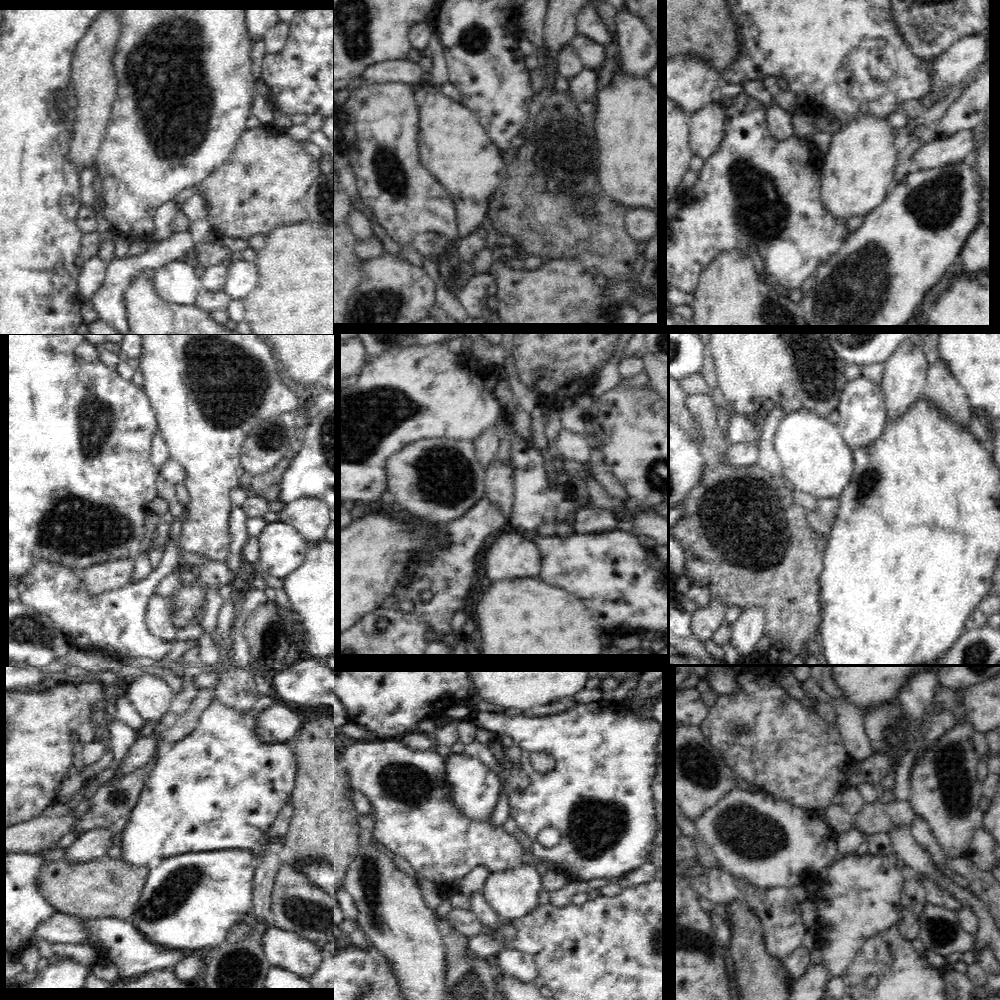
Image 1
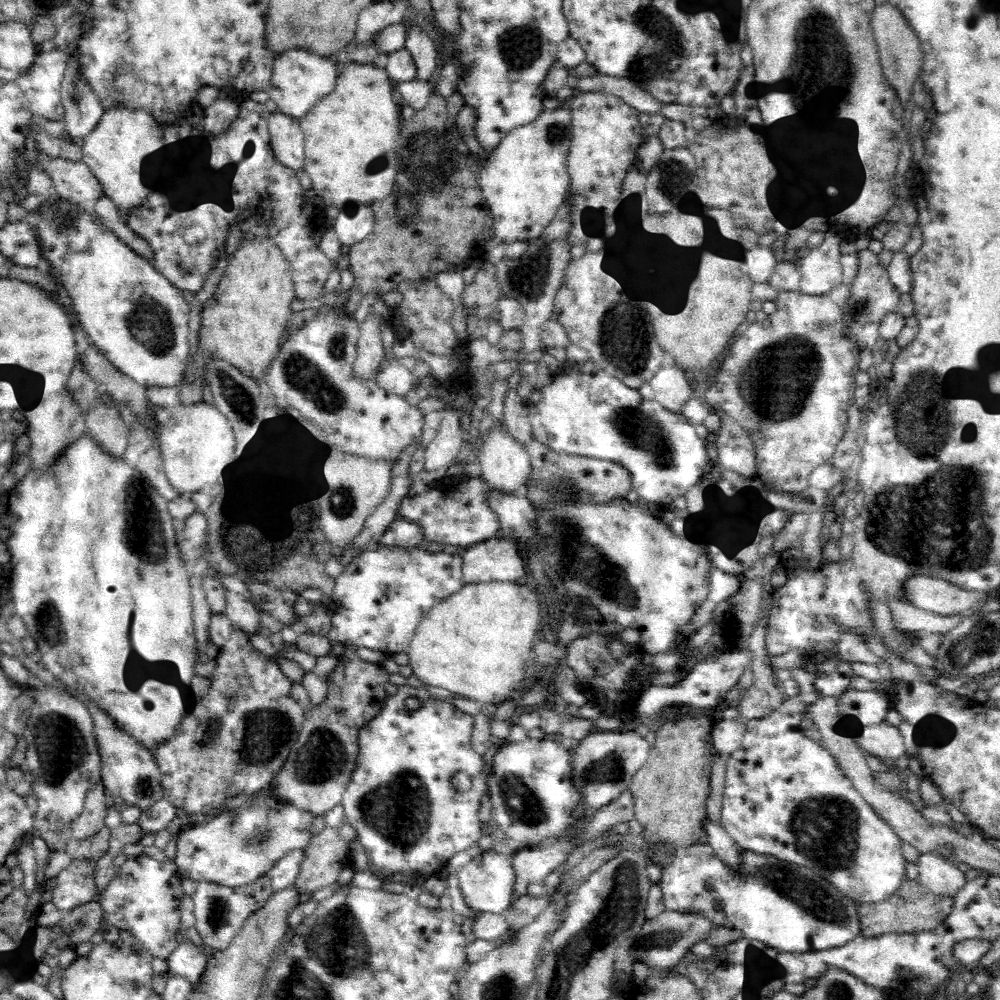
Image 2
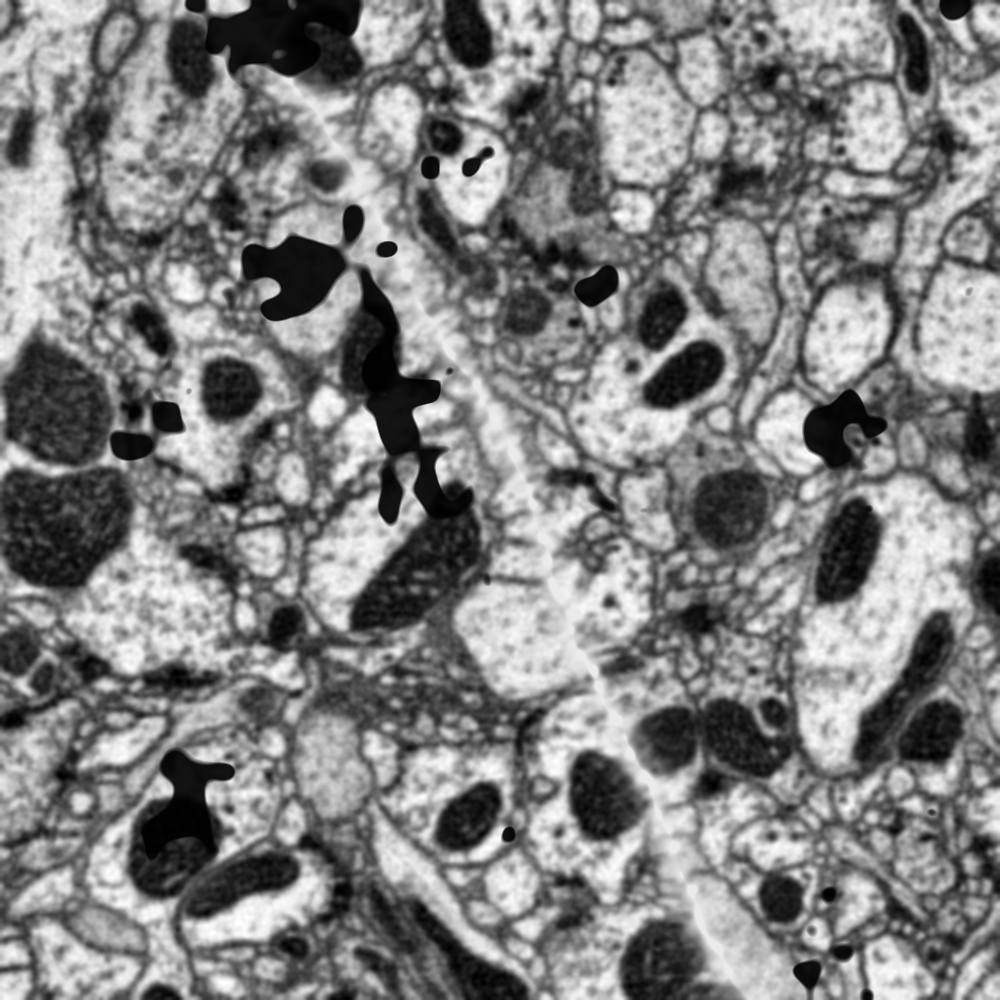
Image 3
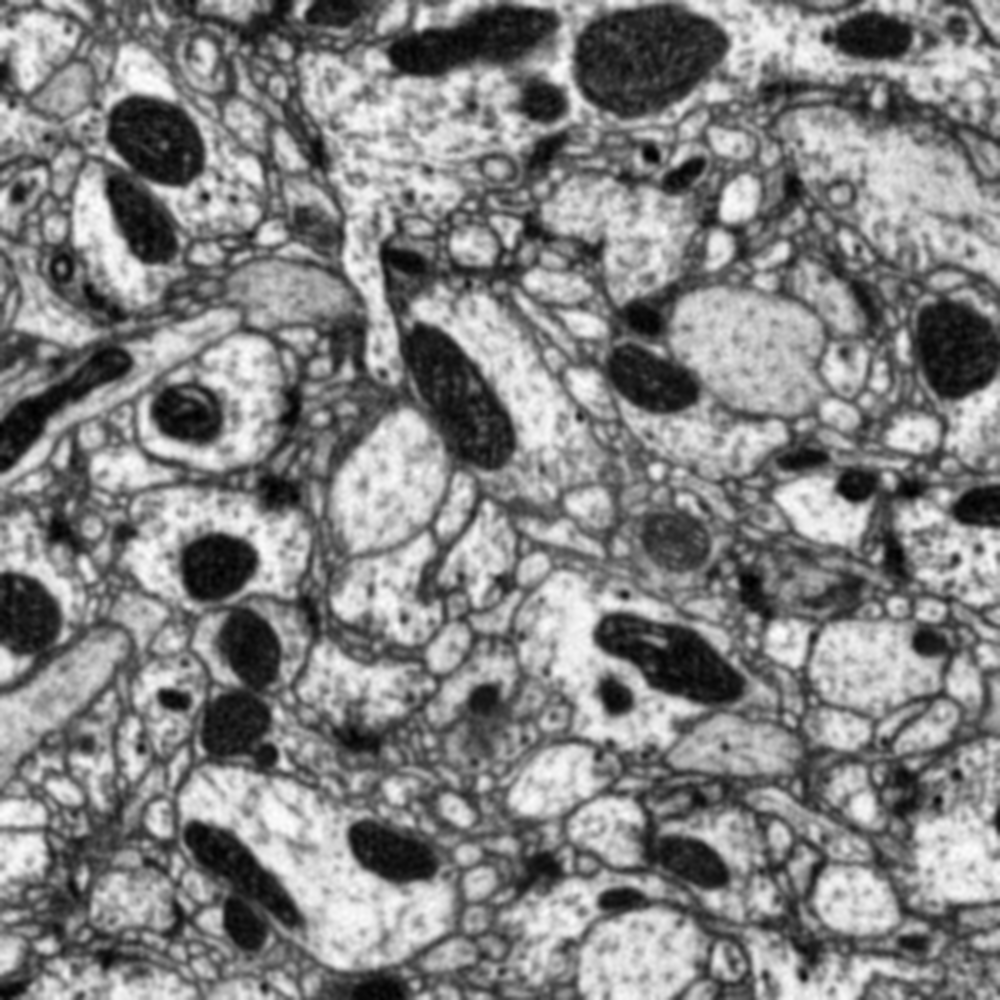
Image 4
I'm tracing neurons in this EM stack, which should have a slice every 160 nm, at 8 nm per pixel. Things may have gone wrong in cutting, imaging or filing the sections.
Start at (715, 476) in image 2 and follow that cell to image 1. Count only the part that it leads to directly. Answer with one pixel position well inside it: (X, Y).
(310, 517)

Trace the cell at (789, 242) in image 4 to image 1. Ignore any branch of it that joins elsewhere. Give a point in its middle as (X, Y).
(243, 277)

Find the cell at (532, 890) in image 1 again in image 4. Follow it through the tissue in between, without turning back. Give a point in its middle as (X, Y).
(122, 470)

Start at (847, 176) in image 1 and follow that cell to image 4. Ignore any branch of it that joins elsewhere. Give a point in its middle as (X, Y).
(858, 902)

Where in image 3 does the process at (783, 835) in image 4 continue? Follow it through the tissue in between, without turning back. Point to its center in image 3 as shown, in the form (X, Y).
(836, 181)

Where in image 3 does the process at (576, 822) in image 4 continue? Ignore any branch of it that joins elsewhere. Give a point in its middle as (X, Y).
(850, 330)

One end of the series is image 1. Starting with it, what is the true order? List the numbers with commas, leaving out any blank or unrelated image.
1, 2, 3, 4

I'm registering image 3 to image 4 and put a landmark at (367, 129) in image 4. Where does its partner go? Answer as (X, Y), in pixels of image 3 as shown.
(144, 637)

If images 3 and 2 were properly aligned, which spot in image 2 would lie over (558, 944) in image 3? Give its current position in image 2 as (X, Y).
(444, 937)

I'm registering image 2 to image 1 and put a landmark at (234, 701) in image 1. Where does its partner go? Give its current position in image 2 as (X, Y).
(771, 714)

